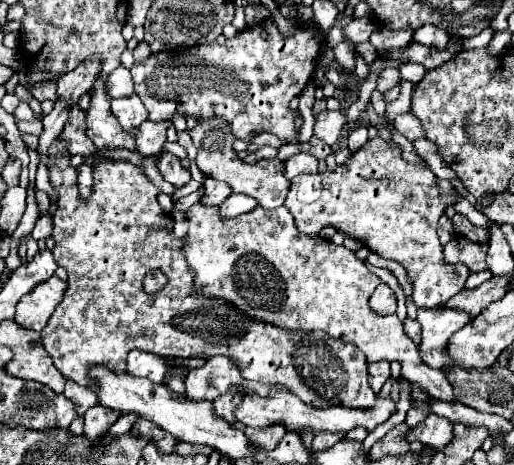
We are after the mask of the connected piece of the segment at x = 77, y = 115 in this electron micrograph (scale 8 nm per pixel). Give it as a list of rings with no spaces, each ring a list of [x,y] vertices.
[[[76,104],[72,106],[70,118],[58,136],[60,142],[66,142],[68,154],[80,154],[80,156],[92,156],[96,146],[86,136],[86,112],[80,110]]]

